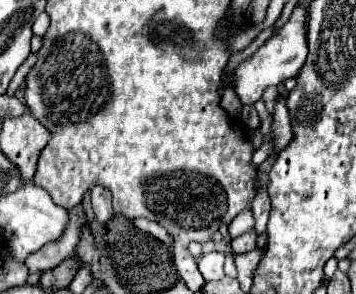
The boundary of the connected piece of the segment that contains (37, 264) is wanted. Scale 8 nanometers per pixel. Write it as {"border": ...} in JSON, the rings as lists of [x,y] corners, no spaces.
{"border":[[[77,206],[77,208],[69,210],[69,214],[71,214],[71,222],[67,224],[67,230],[63,232],[63,238],[59,242],[47,244],[47,246],[43,246],[37,252],[27,256],[25,264],[27,264],[31,274],[33,272],[41,272],[43,274],[47,270],[53,270],[63,260],[73,256],[75,242],[79,242],[79,222],[83,222],[85,210],[83,210],[83,206]]]}

